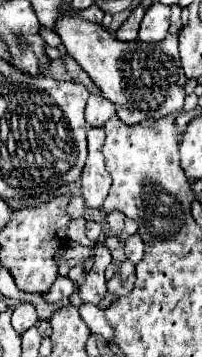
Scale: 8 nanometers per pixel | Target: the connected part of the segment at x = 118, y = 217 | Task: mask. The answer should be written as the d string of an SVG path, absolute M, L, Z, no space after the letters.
M114 210L114 212L110 212L108 214L108 224L110 224L110 228L112 228L112 232L118 236L122 230L124 230L124 214L122 212L118 212L118 210Z

